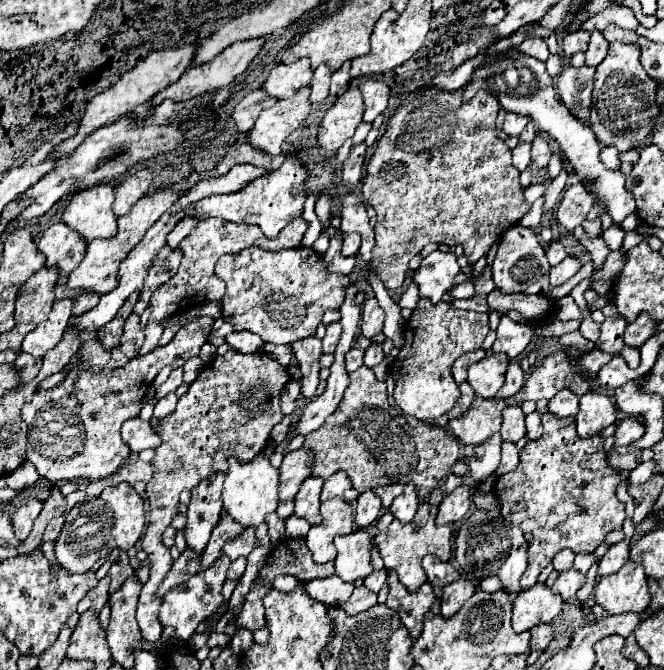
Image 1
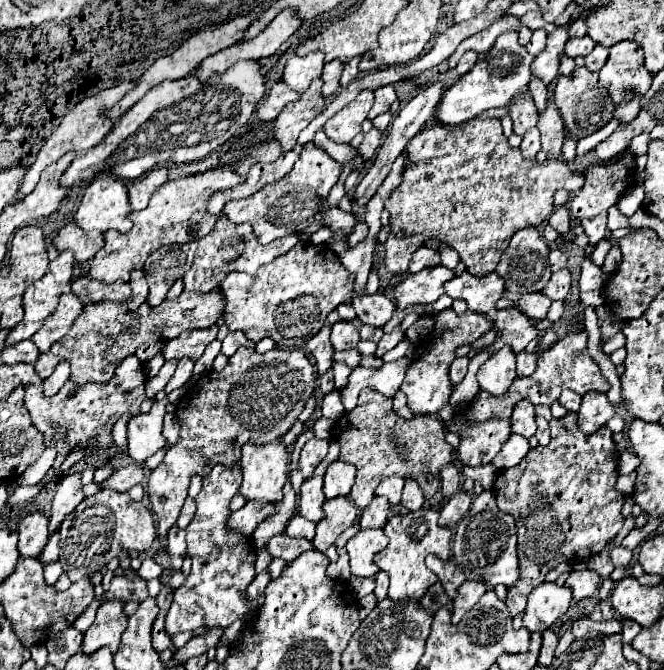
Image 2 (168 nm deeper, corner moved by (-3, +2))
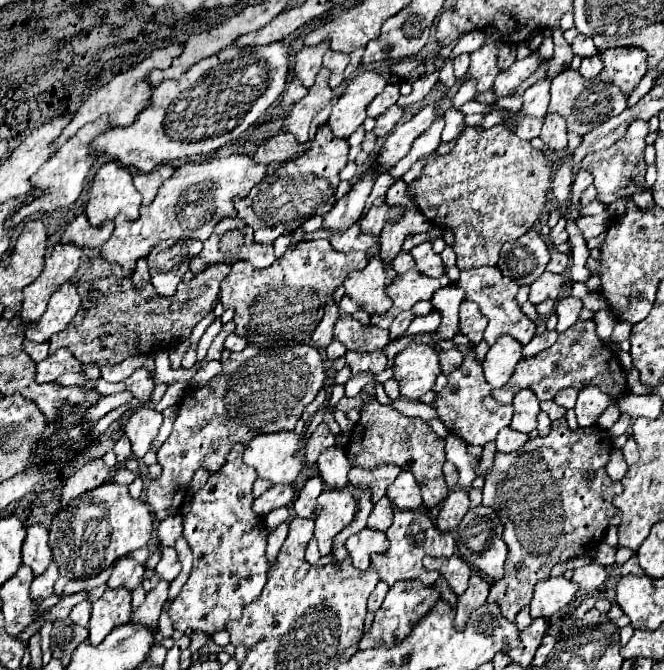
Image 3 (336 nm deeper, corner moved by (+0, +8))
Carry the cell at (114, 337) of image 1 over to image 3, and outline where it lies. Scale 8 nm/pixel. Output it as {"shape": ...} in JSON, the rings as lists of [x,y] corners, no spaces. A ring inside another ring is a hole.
{"shape":[[[140,259],[140,261],[136,263],[136,269],[134,269],[134,275],[132,275],[132,281],[134,281],[134,287],[136,287],[136,289],[142,289],[142,287],[150,281],[146,259]]]}

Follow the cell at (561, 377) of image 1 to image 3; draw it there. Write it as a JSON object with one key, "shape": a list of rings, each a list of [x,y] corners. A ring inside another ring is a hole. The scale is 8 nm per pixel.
{"shape":[[[592,319],[576,321],[564,333],[558,333],[558,341],[552,347],[544,349],[542,353],[538,353],[530,359],[520,359],[514,369],[512,379],[502,389],[494,389],[494,399],[502,405],[510,405],[514,395],[520,389],[530,389],[542,401],[542,399],[554,399],[556,391],[560,391],[564,387],[574,387],[580,391],[588,385],[596,385],[612,401],[620,397],[622,389],[626,391],[626,371],[620,369],[620,363],[618,363],[614,351],[598,339],[596,325]]]}

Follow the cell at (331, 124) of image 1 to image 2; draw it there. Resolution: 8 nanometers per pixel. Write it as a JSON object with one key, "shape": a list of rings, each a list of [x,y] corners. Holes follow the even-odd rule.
{"shape":[[[361,91],[355,101],[343,107],[325,123],[325,133],[335,143],[349,143],[359,131],[361,123],[367,119],[369,109],[373,107],[373,91]]]}

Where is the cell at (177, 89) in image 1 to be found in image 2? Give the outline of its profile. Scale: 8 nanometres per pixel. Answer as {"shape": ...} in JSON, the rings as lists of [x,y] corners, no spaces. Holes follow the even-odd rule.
{"shape":[[[283,11],[257,37],[231,45],[219,53],[207,57],[193,75],[205,83],[213,73],[223,73],[227,67],[231,67],[237,61],[271,57],[301,25],[303,25],[303,19],[299,19],[295,15],[295,11]]]}

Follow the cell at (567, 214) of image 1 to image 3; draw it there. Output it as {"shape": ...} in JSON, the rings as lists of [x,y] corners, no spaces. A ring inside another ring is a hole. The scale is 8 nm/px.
{"shape":[[[634,121],[626,135],[622,139],[618,139],[612,147],[598,151],[598,153],[590,153],[582,159],[580,167],[590,171],[594,175],[594,187],[598,191],[596,199],[604,205],[610,205],[612,201],[616,201],[618,197],[626,197],[626,195],[634,195],[638,189],[644,187],[644,175],[646,175],[646,163],[644,163],[644,139],[648,135],[648,123],[646,121]]]}

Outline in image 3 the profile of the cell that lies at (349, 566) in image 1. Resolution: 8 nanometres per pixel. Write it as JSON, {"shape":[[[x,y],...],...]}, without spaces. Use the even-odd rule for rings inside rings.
{"shape":[[[366,527],[346,539],[346,551],[350,553],[352,565],[360,571],[366,571],[370,567],[372,553],[384,553],[386,549],[388,549],[388,539],[384,531],[374,531]]]}

